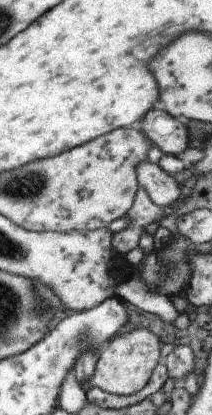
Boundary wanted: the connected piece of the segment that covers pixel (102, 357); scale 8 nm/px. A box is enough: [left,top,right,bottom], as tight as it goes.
[81,329,160,395]

